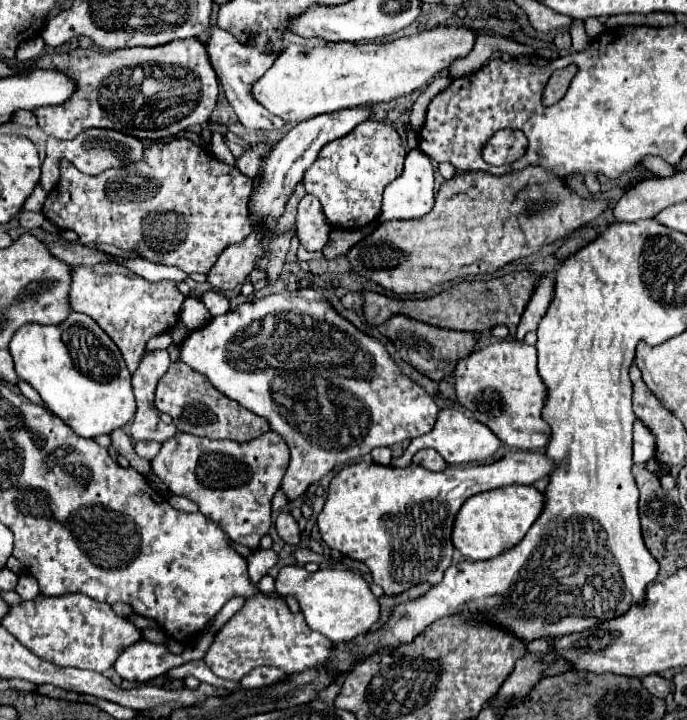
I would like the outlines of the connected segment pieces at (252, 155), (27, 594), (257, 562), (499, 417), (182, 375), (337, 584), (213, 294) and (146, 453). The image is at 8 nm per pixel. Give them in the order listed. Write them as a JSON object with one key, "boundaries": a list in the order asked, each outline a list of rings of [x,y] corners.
{"boundaries":[[[[268,142],[250,146],[248,150],[244,150],[244,154],[240,158],[236,158],[236,166],[250,178],[258,180],[258,164],[262,164],[262,156],[266,156],[266,148],[270,148]]],[[[24,574],[24,576],[20,576],[20,582],[18,582],[18,586],[16,586],[16,592],[18,592],[24,600],[34,600],[34,596],[40,594],[38,582],[36,582],[30,574]]],[[[256,550],[252,552],[252,556],[246,558],[248,560],[248,572],[250,572],[250,580],[254,584],[258,584],[258,580],[266,574],[266,570],[270,570],[272,566],[278,564],[278,554],[274,550]]],[[[502,340],[460,360],[454,372],[456,396],[476,420],[486,424],[504,444],[518,450],[540,450],[550,440],[550,426],[542,418],[546,384],[538,376],[536,348],[518,340]]],[[[172,362],[168,372],[160,378],[158,388],[156,388],[156,408],[164,414],[170,414],[174,420],[174,426],[180,432],[194,434],[194,436],[248,442],[270,430],[270,424],[264,418],[228,400],[204,376],[200,376],[198,372],[194,372],[182,362]]],[[[286,566],[280,570],[276,578],[276,594],[278,596],[296,596],[300,602],[300,610],[306,618],[306,624],[328,636],[334,644],[348,644],[356,636],[366,634],[380,620],[380,602],[370,592],[366,580],[350,570],[324,568],[314,574],[306,572],[302,566]]],[[[208,290],[208,292],[204,292],[200,300],[202,300],[204,306],[210,310],[212,316],[222,316],[222,314],[226,314],[226,312],[230,310],[228,298],[226,298],[224,294],[220,294],[218,290]]],[[[136,442],[134,444],[134,450],[138,456],[146,458],[146,460],[152,460],[158,452],[160,452],[160,442]]]]}

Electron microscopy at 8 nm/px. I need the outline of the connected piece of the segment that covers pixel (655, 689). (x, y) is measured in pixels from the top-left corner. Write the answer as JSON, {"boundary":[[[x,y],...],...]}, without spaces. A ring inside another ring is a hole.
{"boundary":[[[650,674],[650,676],[642,678],[642,684],[650,694],[654,694],[658,698],[666,698],[670,692],[670,684],[660,674]]]}

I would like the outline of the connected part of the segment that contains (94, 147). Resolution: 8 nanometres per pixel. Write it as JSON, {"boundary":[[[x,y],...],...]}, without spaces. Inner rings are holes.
{"boundary":[[[90,128],[86,132],[82,132],[80,136],[76,136],[74,140],[58,140],[58,138],[48,138],[46,142],[46,160],[42,162],[42,178],[40,178],[40,186],[44,192],[50,192],[56,182],[58,182],[58,162],[62,158],[66,158],[68,162],[72,162],[82,174],[102,174],[108,168],[124,168],[132,162],[138,162],[142,158],[142,142],[134,136],[126,136],[122,132],[114,132],[114,130],[102,130],[102,128]]]}

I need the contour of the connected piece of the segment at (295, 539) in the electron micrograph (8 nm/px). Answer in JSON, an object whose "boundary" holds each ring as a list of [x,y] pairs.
{"boundary":[[[280,512],[278,514],[278,518],[276,518],[276,530],[278,530],[278,536],[286,544],[294,544],[296,546],[300,542],[300,530],[298,530],[298,524],[292,518],[290,512]]]}

